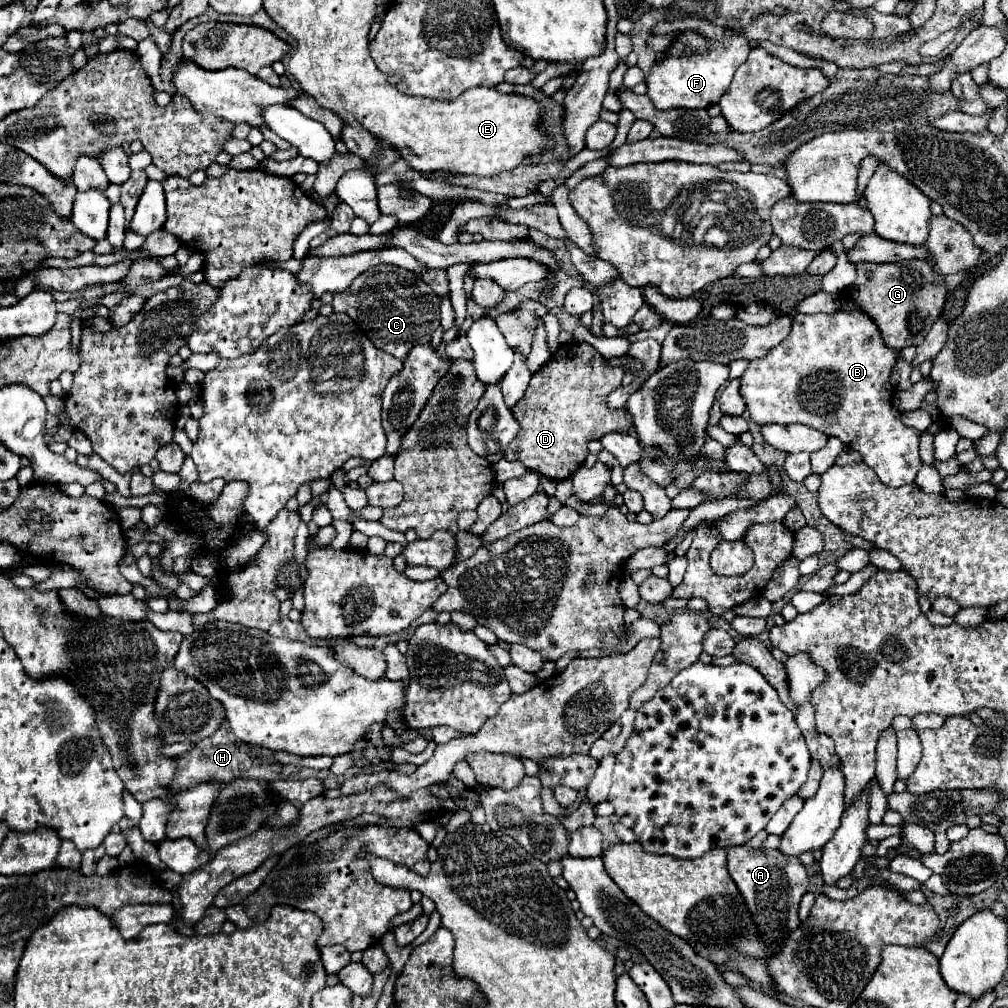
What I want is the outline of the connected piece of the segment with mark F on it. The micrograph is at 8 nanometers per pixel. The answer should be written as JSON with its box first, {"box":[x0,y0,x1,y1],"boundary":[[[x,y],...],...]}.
{"box":[648,31,750,109],"boundary":[[[694,31],[680,33],[668,47],[662,63],[654,63],[648,77],[648,95],[656,109],[702,109],[716,105],[732,83],[736,69],[746,61],[750,49],[744,35],[728,35],[726,43],[702,37]]]}

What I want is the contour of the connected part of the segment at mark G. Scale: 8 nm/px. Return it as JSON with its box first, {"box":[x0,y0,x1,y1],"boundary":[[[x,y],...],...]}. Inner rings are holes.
{"box":[848,259,946,351],"boundary":[[[908,259],[900,263],[860,263],[856,267],[856,283],[848,295],[856,303],[858,311],[866,313],[880,329],[884,345],[900,351],[910,345],[920,345],[928,335],[934,321],[942,315],[946,303],[946,283],[930,271],[930,263],[924,259]]]}

